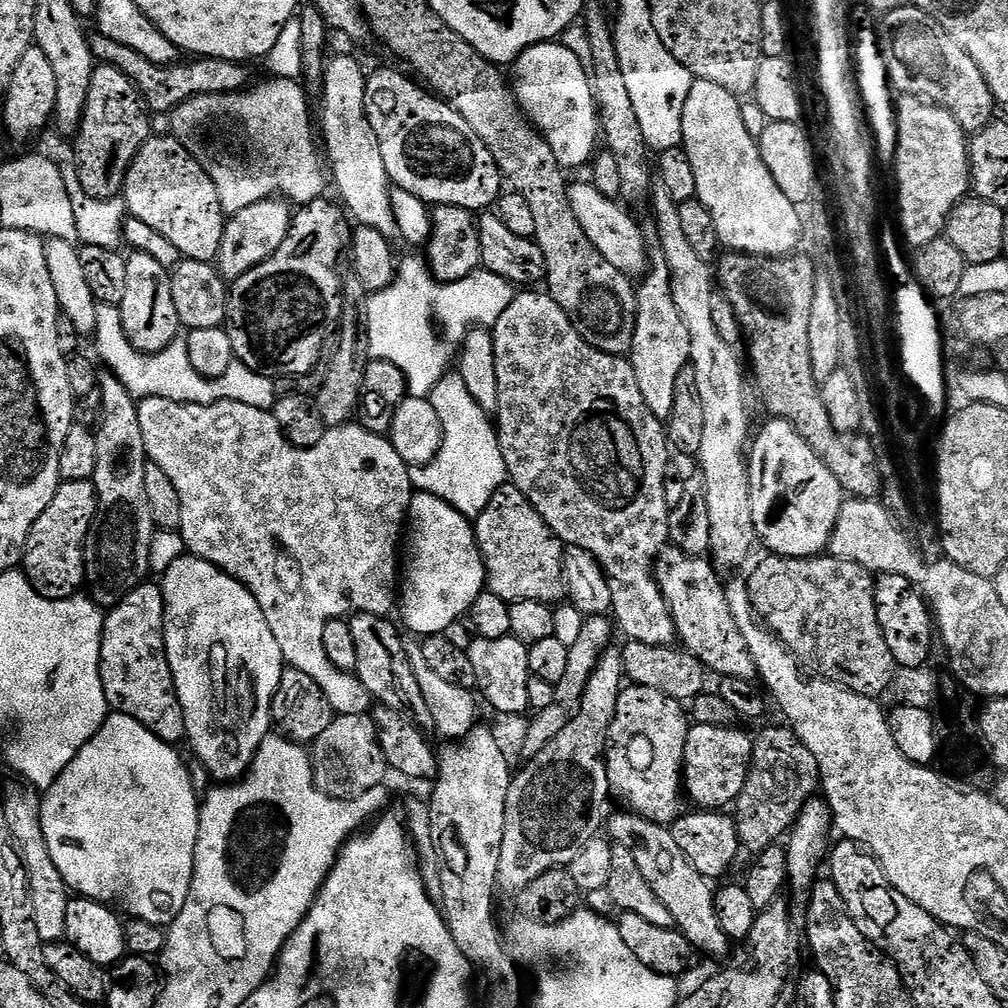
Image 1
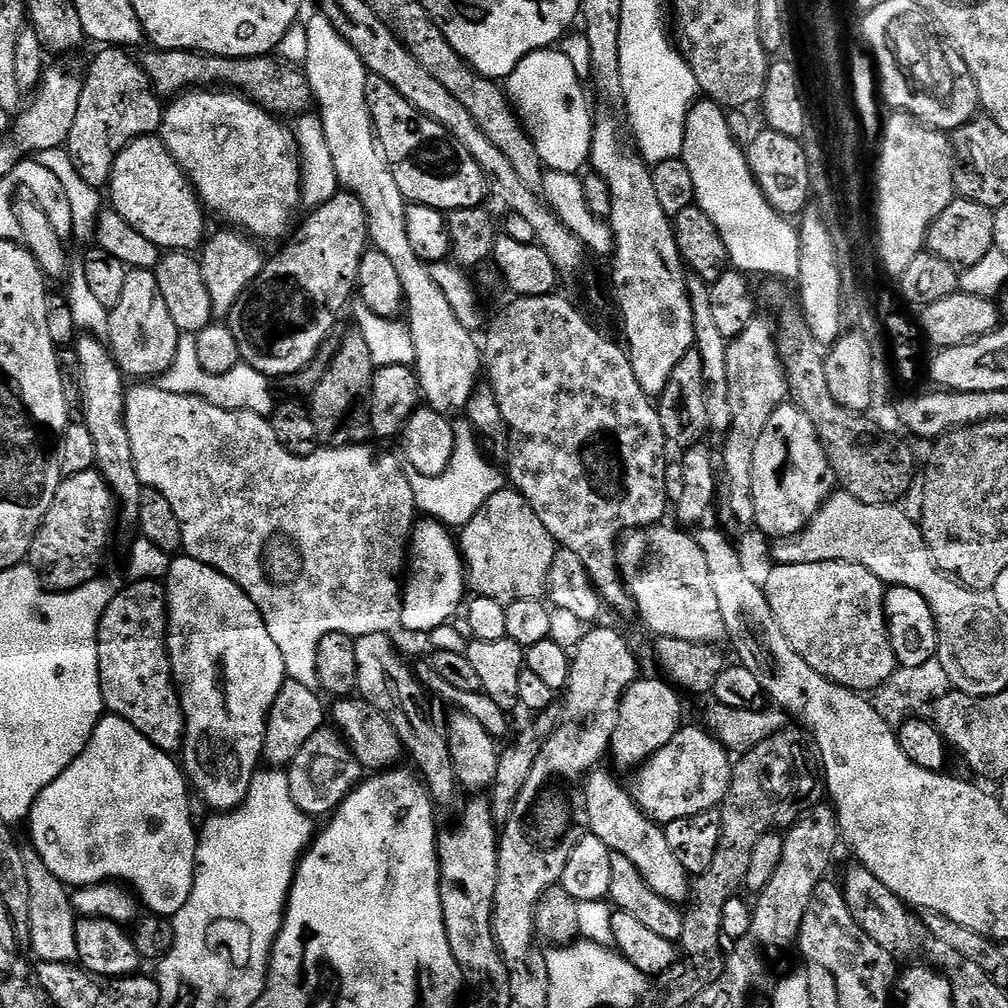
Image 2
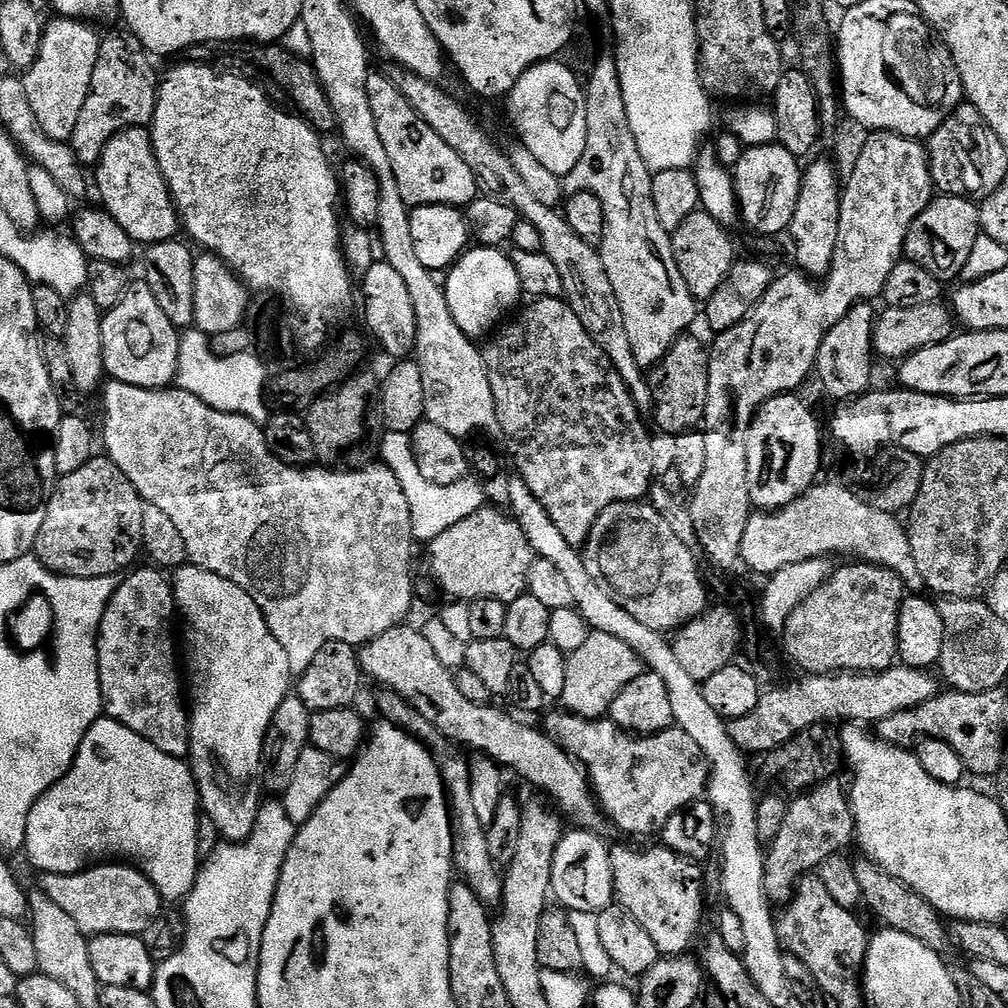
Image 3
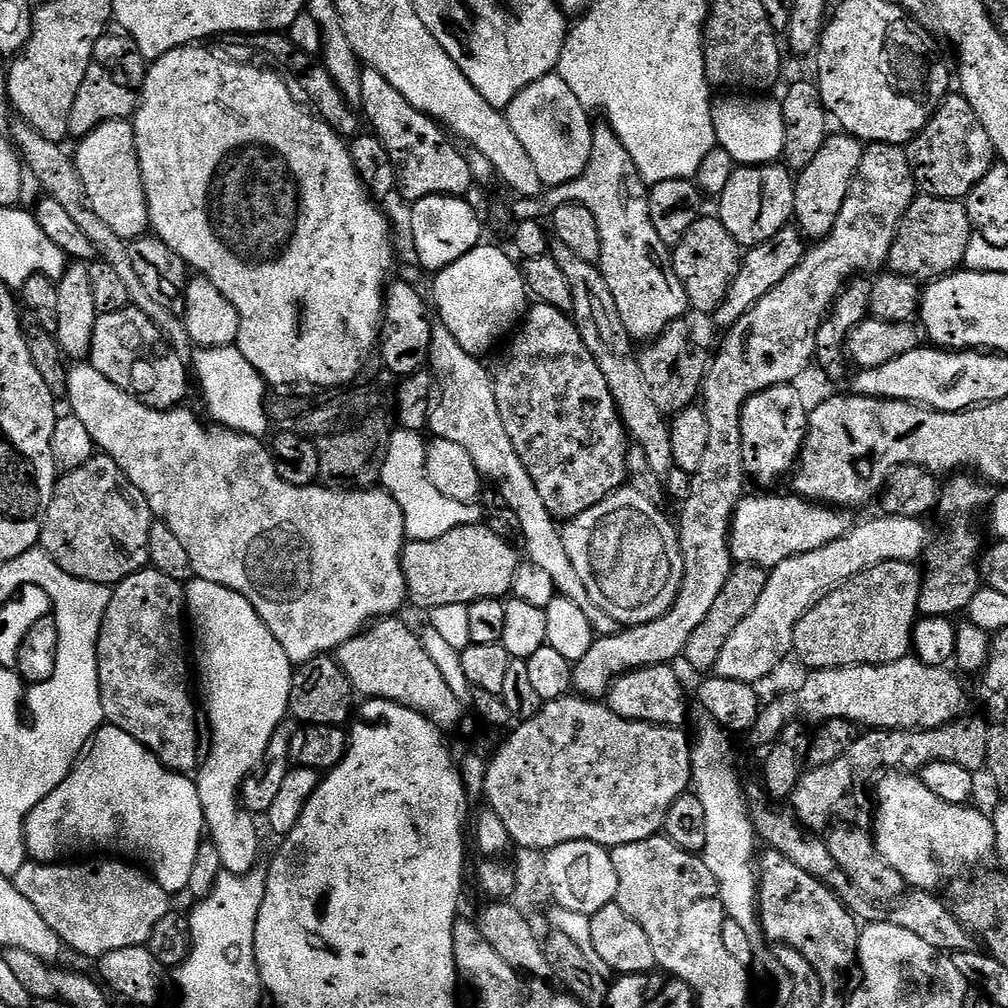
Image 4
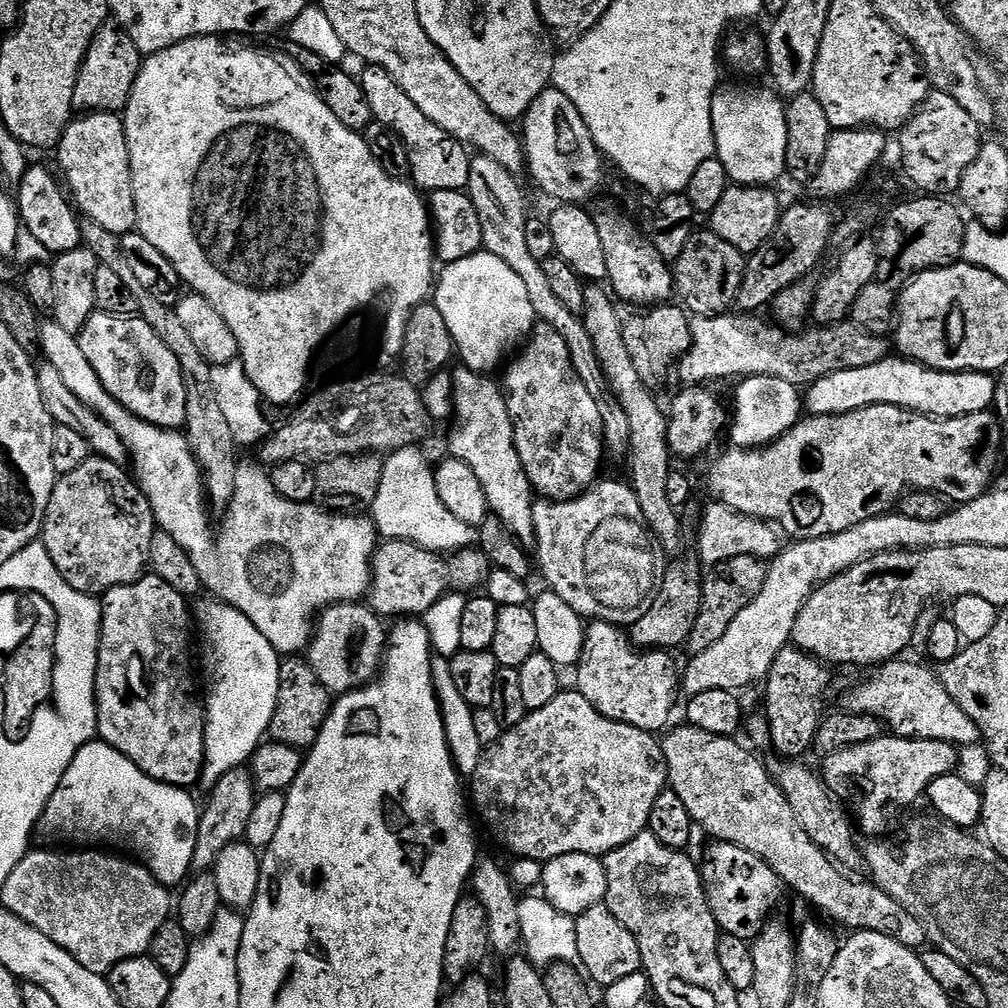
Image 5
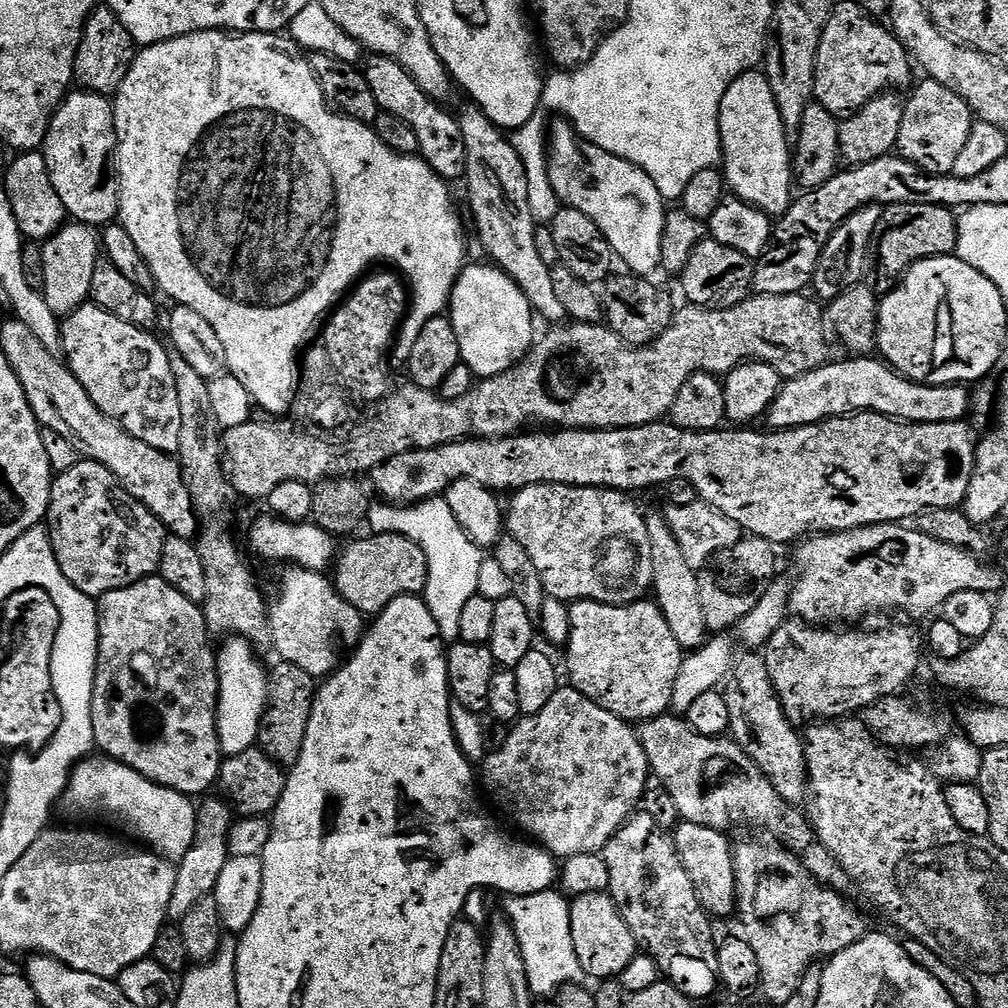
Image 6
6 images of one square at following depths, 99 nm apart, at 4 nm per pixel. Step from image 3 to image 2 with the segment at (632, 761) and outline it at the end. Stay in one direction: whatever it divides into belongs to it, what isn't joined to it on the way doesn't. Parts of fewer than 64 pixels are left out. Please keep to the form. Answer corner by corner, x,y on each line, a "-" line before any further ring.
682,726
674,738
658,750
655,759
660,762
673,760
676,768
644,766
635,773
636,785
631,786
630,795
637,807
661,826
678,818
690,818
694,814
719,809
732,785
733,757
710,731
700,728

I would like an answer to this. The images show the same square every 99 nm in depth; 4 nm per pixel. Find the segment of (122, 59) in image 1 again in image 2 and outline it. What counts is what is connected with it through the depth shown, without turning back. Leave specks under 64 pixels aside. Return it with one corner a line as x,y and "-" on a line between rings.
154,47
147,51
139,53
138,62
146,78
150,78
152,89
161,98
175,98
193,90
212,90
219,86
239,92
253,104
280,118
299,118
313,111
314,97
307,75
297,65
285,64
275,55
211,56
209,52

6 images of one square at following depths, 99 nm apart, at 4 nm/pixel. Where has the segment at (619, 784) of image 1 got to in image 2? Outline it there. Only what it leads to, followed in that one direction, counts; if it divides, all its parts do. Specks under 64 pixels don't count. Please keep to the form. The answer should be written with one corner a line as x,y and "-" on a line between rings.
636,679
628,687
620,703
618,726
614,726
610,756
624,768
635,769
651,761
658,754
658,750
662,750
662,746
666,746
666,742
670,742
670,738
674,738
676,731
682,727
681,693
667,679
659,679

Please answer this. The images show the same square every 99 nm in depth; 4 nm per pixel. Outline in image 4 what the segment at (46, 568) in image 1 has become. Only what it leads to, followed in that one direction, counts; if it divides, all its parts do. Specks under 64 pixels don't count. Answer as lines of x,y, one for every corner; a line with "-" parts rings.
96,454
76,470
63,473
56,481
56,489
46,510
44,528
40,532
39,547
66,574
91,584
115,586
130,574
149,567
148,543
154,517
142,490
122,474
118,462
109,456

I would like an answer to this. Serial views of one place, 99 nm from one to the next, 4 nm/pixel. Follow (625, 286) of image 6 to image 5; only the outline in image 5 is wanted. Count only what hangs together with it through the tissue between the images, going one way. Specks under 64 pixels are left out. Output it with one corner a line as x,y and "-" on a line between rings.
672,302
648,306
633,312
636,312
633,316
623,317
622,338
626,342
626,350
630,350
634,370
638,370
642,382
646,382
648,388
659,390
667,382
668,375
671,372
673,375
680,357
692,343
692,320
683,307

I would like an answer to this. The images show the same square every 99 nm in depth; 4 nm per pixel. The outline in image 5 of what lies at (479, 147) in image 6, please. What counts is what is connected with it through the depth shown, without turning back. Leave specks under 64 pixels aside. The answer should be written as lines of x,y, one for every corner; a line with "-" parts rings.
483,154
471,157
470,178
466,193
473,200
474,208
478,212
478,219
482,228
483,251
494,254
522,278
526,285
526,295
530,298
530,306
534,306
537,321
548,324
562,338
566,338
566,346
570,350
572,365
581,382
590,390
594,402
597,403
598,414
603,421
605,449
623,457
627,455
630,442
630,422
627,421
626,412
614,395
609,385
601,363
598,362
598,354
594,350
594,342
590,342
590,334
586,334
586,326
583,319
577,313
566,310
566,305
554,295
550,281
546,279
546,270
541,261
534,259
530,254
526,243
526,222
530,212
524,209
524,192
520,189
520,180
506,166
496,162
494,158

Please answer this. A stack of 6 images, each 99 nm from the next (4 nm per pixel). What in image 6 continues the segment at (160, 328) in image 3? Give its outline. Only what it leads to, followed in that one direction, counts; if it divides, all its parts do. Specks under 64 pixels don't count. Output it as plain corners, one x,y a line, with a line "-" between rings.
89,302
77,312
63,317
60,326
60,347
68,369
78,378
94,402
94,406
115,424
124,428
126,434
141,440
158,452
175,454
178,450
178,434
181,433
181,411
178,410
178,393
174,374
171,373
169,349
152,337
151,331
135,328
132,324
114,318
106,310

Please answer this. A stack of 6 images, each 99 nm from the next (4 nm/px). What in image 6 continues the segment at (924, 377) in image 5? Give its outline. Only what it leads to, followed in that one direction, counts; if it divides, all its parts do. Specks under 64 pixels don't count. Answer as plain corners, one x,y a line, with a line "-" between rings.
848,358
823,364
813,372
807,372
787,381
781,387
780,393
768,408
766,421
768,428
783,430
786,428
801,428
807,424
817,424
829,420
831,416
847,416
857,412
876,412
881,416
891,417
893,420
910,424
950,424
960,422
970,412
970,392
964,386
931,386
929,384
914,384
911,380
904,379
899,372
892,371
887,364
873,358

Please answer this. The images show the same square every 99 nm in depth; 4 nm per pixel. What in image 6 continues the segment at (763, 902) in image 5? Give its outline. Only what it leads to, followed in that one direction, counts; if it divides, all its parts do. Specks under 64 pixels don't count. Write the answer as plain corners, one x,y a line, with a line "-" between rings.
680,822
671,833
670,839
678,862
694,886
705,912
712,918
731,917
736,906
736,876
732,866
733,849
724,845
725,833
706,826

